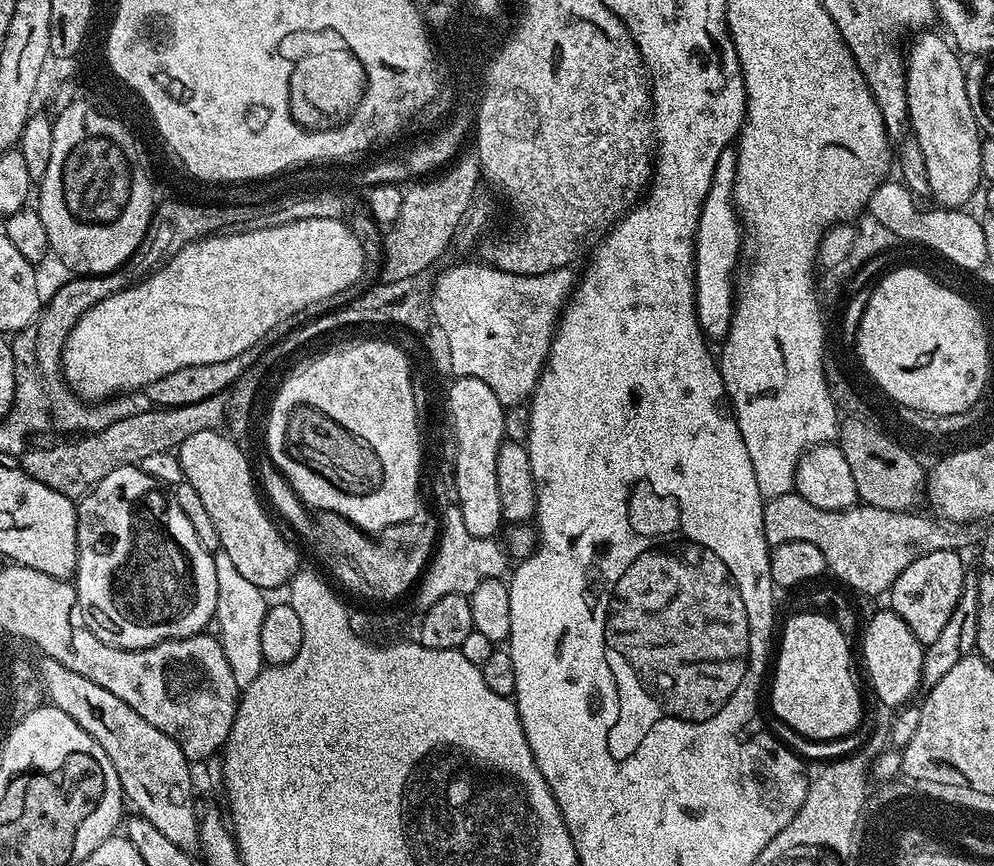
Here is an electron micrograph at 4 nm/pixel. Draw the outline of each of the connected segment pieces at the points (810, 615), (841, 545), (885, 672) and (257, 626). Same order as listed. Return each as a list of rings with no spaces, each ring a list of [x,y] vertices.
[[[815,610],[800,612],[797,616],[792,616],[788,620],[788,629],[780,636],[780,661],[776,664],[776,677],[772,680],[772,716],[775,719],[786,722],[798,734],[809,736],[815,740],[837,740],[840,736],[849,736],[850,733],[857,731],[860,725],[860,692],[856,689],[856,680],[852,677],[852,656],[848,653],[849,637],[842,634],[842,630],[828,616]]]
[[[796,491],[779,495],[778,498],[765,501],[763,508],[763,533],[771,547],[785,544],[786,542],[802,541],[816,546],[823,554],[825,567],[846,585],[868,596],[876,596],[891,589],[898,574],[915,560],[916,554],[924,555],[928,552],[940,549],[962,550],[964,546],[977,543],[978,536],[966,526],[948,526],[928,518],[910,514],[901,510],[898,512],[882,510],[881,507],[870,507],[865,504],[855,504],[842,511],[824,510],[807,502]]]
[[[885,610],[876,612],[863,625],[864,632],[864,664],[868,667],[868,680],[876,691],[876,696],[891,710],[899,709],[919,687],[922,658],[925,645],[904,622],[898,613]]]
[[[217,551],[212,561],[214,574],[218,578],[214,624],[215,627],[220,627],[218,639],[224,648],[226,660],[230,662],[237,689],[246,690],[250,682],[254,682],[260,669],[265,667],[262,654],[262,618],[266,618],[270,604],[269,601],[264,601],[265,593],[258,586],[254,586],[254,582],[248,581],[243,574],[238,574],[238,569],[230,560],[230,554]]]

